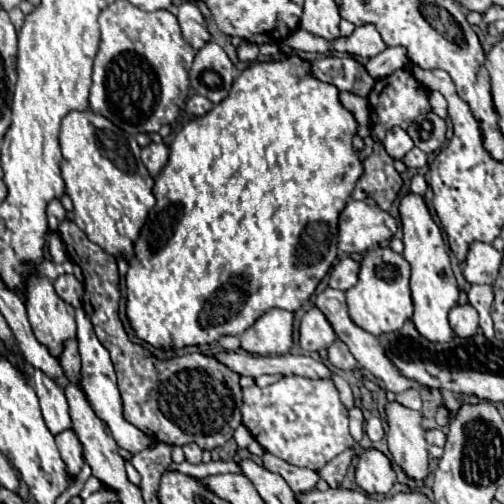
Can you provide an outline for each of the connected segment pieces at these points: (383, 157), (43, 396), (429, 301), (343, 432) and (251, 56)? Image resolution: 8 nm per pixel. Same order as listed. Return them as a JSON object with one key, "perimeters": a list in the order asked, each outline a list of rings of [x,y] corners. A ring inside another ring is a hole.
{"perimeters":[[[[374,142],[372,154],[362,162],[364,174],[358,178],[352,198],[364,200],[372,198],[382,210],[390,210],[398,190],[402,188],[402,178],[394,168],[394,158],[388,156],[380,142]],[[388,164],[390,164],[390,180],[388,180]]],[[[34,370],[32,380],[34,380],[34,388],[38,394],[42,416],[46,420],[48,430],[52,434],[58,434],[70,428],[72,422],[68,416],[68,402],[66,402],[64,390],[52,378],[48,378],[42,370]]],[[[408,192],[400,200],[398,210],[400,210],[400,220],[402,220],[402,232],[404,232],[404,238],[402,238],[404,258],[412,266],[412,278],[410,278],[410,290],[412,290],[412,300],[414,300],[412,322],[424,338],[432,342],[448,342],[454,336],[448,324],[448,312],[458,302],[458,284],[450,268],[450,256],[442,240],[442,232],[432,220],[428,206],[420,194]]],[[[284,376],[266,388],[250,386],[250,388],[244,388],[242,392],[244,392],[242,424],[250,430],[254,440],[266,452],[286,460],[288,464],[304,466],[304,468],[318,472],[332,458],[336,458],[340,452],[344,452],[348,446],[354,444],[354,440],[348,432],[348,408],[342,404],[340,394],[330,378],[312,380],[312,378],[300,378],[300,376]]],[[[242,42],[240,46],[238,46],[238,58],[242,60],[242,62],[256,62],[258,60],[258,56],[260,56],[260,50],[258,50],[258,46],[256,44],[252,44],[252,42]]]]}

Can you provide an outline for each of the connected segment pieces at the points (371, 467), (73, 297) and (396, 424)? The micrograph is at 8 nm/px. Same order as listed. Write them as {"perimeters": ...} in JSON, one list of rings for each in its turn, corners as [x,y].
{"perimeters":[[[[360,450],[356,484],[368,494],[388,494],[396,482],[390,460],[378,450]]],[[[62,274],[54,280],[54,290],[56,294],[70,306],[78,308],[80,306],[80,298],[82,298],[82,292],[84,292],[84,286],[82,282],[74,276],[74,274]]],[[[392,402],[386,406],[388,420],[388,450],[394,462],[404,470],[412,480],[426,480],[430,476],[430,458],[428,444],[424,440],[422,414]]]]}

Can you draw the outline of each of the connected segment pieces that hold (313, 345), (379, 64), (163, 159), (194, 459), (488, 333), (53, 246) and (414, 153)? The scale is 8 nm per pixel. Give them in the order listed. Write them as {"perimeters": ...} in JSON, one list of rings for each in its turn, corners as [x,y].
{"perimeters":[[[[314,306],[302,316],[300,346],[308,352],[320,352],[336,340],[336,334],[326,316]]],[[[396,46],[396,48],[386,48],[384,52],[380,52],[378,56],[370,58],[366,62],[366,70],[368,74],[374,78],[374,80],[380,80],[380,78],[386,78],[390,74],[394,74],[396,70],[404,68],[408,64],[408,58],[406,58],[406,50]]],[[[150,142],[148,146],[142,148],[142,162],[144,162],[144,166],[150,170],[150,174],[156,178],[158,172],[160,172],[160,170],[166,166],[166,162],[168,162],[168,146]]],[[[186,444],[182,450],[184,450],[184,456],[190,464],[200,464],[202,462],[202,450],[196,444]]],[[[472,284],[470,292],[468,292],[468,304],[474,306],[476,310],[480,310],[480,328],[482,328],[486,338],[494,336],[492,318],[490,318],[490,304],[492,304],[492,300],[494,300],[492,286],[488,286],[488,284],[484,284],[484,286]]],[[[51,232],[48,237],[48,248],[52,261],[57,264],[65,262],[68,259],[68,256],[58,233]]],[[[412,148],[404,158],[402,162],[406,164],[406,168],[424,168],[426,166],[426,154],[422,150],[416,150]]]]}

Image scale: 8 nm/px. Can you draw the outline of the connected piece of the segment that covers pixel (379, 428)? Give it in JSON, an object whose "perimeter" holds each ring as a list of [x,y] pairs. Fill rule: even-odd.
{"perimeter":[[[370,418],[366,422],[366,434],[372,442],[378,442],[382,436],[384,436],[384,424],[380,418]]]}

